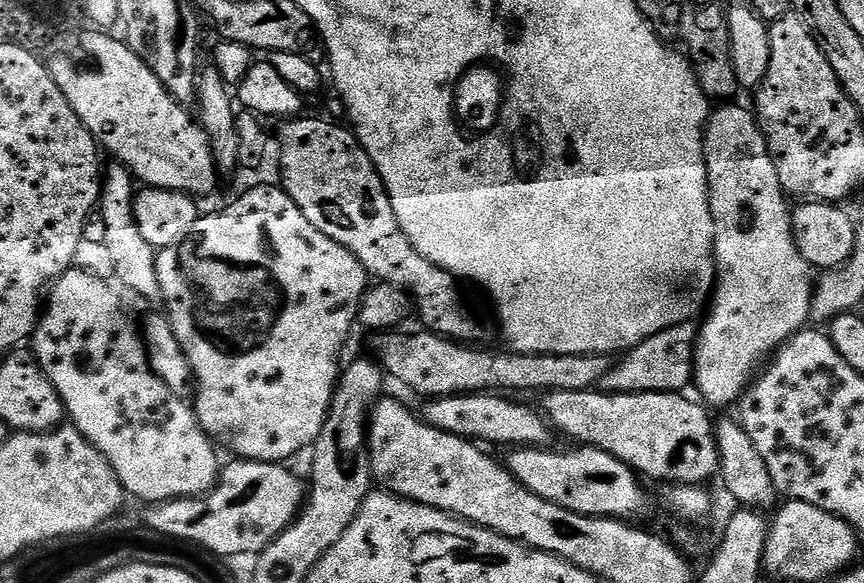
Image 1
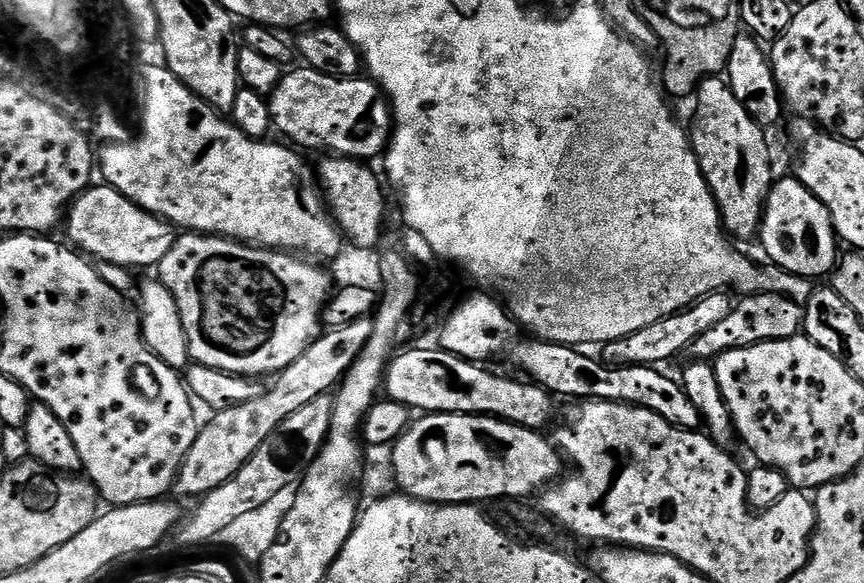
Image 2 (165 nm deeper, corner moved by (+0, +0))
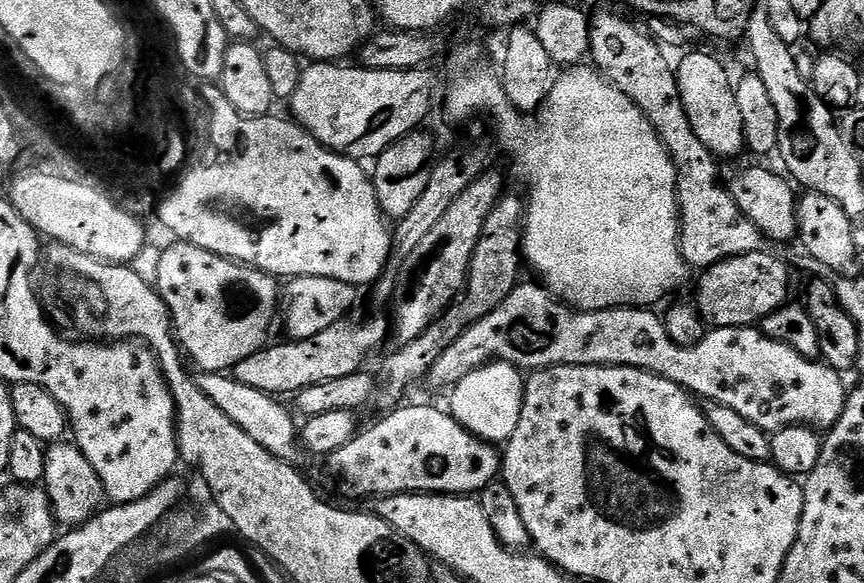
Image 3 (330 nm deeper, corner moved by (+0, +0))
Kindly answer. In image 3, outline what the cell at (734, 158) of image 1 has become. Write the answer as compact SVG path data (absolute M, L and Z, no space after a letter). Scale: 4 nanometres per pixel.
M692 52L689 56L684 56L678 60L676 68L676 81L678 90L682 94L682 106L686 106L686 118L690 118L690 126L694 126L694 134L702 138L702 142L718 158L736 158L741 151L745 151L744 123L742 113L738 111L738 98L734 87L733 77L728 77L728 72L712 56L707 56L704 52Z

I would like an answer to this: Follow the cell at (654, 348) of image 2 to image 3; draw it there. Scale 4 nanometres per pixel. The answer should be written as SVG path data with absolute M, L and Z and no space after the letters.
M768 250L751 252L718 262L699 273L700 285L696 288L694 303L700 317L709 329L750 328L759 325L774 310L789 303L788 287L792 276L788 268Z

